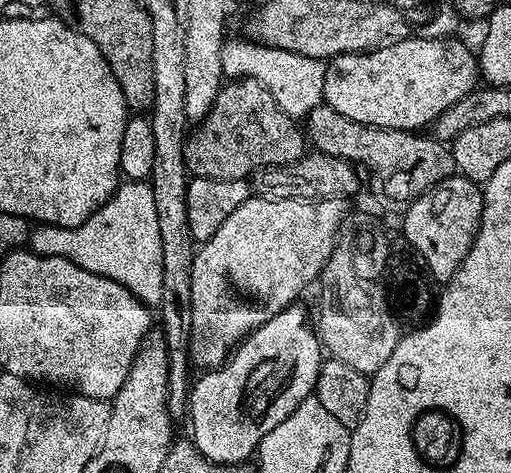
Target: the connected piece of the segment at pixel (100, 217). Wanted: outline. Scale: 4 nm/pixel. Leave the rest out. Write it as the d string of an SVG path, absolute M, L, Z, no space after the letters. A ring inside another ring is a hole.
M125 179L120 187L117 188L116 195L111 196L101 208L94 210L94 214L90 214L90 218L86 218L86 222L82 222L78 226L67 228L66 226L37 223L29 231L26 244L31 251L38 254L43 256L61 256L78 266L82 266L82 270L90 270L90 274L102 274L102 278L110 278L114 282L126 286L126 290L130 290L130 294L134 294L134 298L138 298L144 304L156 306L160 303L162 298L162 233L158 231L158 213L154 207L154 190L149 186L147 179Z

